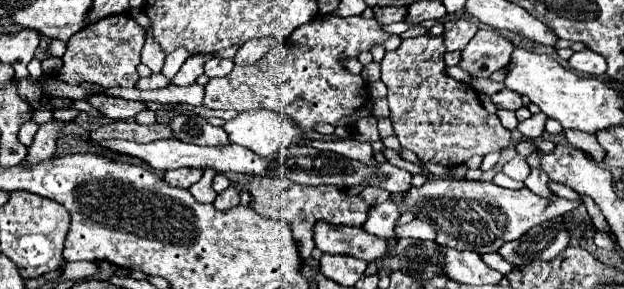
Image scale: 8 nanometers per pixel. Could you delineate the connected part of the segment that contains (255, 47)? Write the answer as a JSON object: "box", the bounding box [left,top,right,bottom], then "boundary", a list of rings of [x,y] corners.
{"box":[234,38,276,64],"boundary":[[[258,38],[258,40],[248,40],[244,46],[234,56],[234,64],[252,64],[254,60],[262,58],[268,50],[276,46],[274,38]]]}

